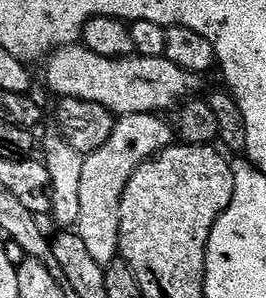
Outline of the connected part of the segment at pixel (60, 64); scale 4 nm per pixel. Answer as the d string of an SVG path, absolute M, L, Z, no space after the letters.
M76 43L65 45L55 50L53 56L46 62L47 85L58 98L72 97L75 100L88 101L89 103L101 103L111 113L124 117L125 115L137 115L138 113L166 114L166 109L174 110L180 103L194 98L199 89L200 74L190 73L177 63L173 63L167 57L140 57L132 55L121 59L105 59L101 55L93 55L86 45Z

